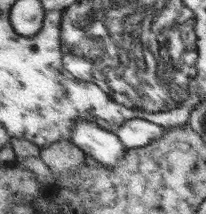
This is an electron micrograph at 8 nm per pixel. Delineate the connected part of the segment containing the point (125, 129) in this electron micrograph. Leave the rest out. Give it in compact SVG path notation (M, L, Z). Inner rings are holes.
M136 118L119 126L115 129L115 133L128 149L143 148L150 145L152 141L163 137L167 133L167 129L149 119Z

